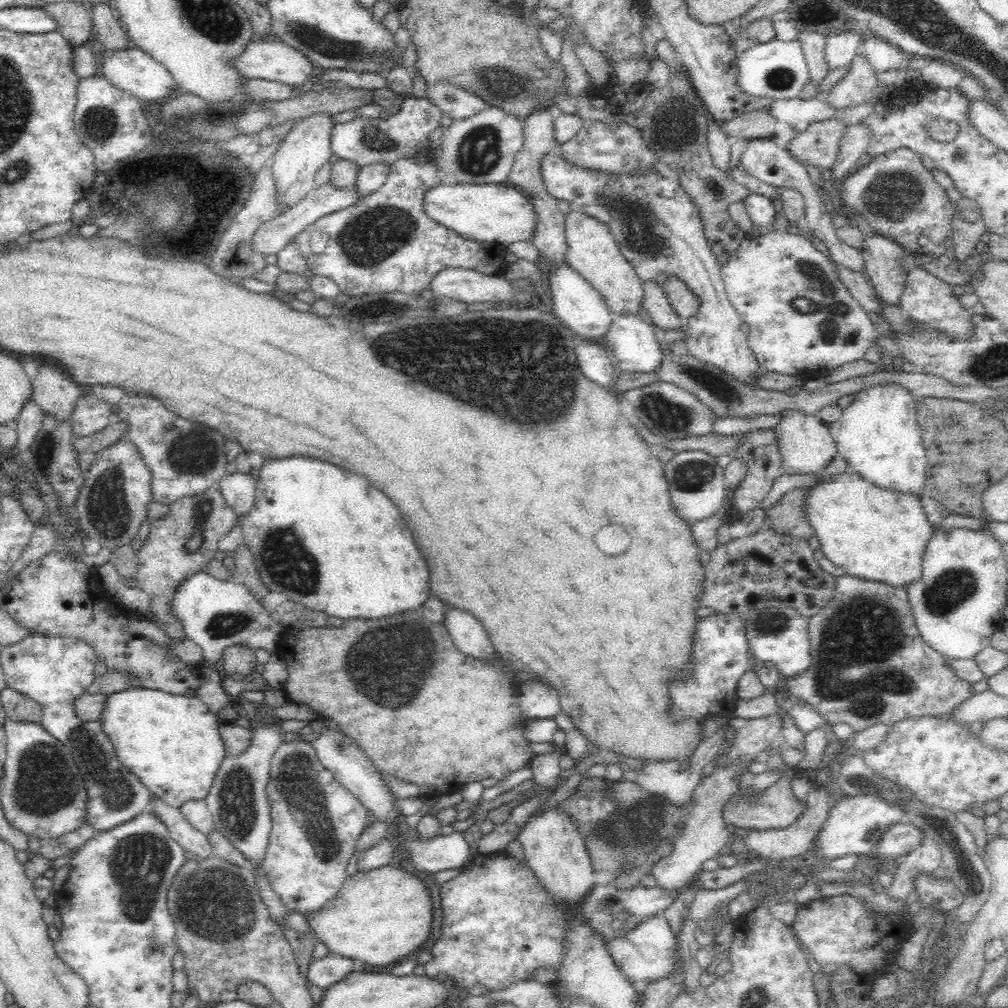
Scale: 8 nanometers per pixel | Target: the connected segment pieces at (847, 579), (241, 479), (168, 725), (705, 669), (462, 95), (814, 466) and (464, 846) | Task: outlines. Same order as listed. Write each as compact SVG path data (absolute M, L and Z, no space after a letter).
M844 575L837 579L836 590L832 602L828 602L826 606L822 607L820 614L810 617L809 622L810 639L812 639L812 665L807 670L806 674L802 674L800 678L792 678L787 680L788 687L792 695L802 700L801 703L812 705L826 720L831 724L837 722L849 722L856 731L862 730L867 726L873 724L888 725L892 722L898 722L900 718L908 718L909 715L922 715L922 714L946 714L953 712L956 707L963 704L964 701L973 697L974 683L962 679L954 665L954 660L948 659L940 652L932 649L922 633L920 633L920 626L918 624L918 616L916 611L912 610L911 598L905 588L899 588L885 585L881 582L867 581L852 575Z
M236 471L226 474L218 482L226 502L239 516L246 516L253 507L257 480L250 473Z
M145 687L113 693L100 719L120 763L137 774L151 794L170 809L179 810L190 801L204 801L211 793L216 774L228 758L228 746L222 735L226 731L225 725L219 720L216 710L211 710L198 694L171 694Z
M718 614L704 617L700 622L699 637L696 638L696 682L692 686L672 686L672 694L676 694L676 702L680 702L683 710L691 710L691 714L708 714L715 722L732 717L731 709L737 697L737 683L745 674L749 666L748 653L750 652L746 620L738 614Z
M438 78L427 82L426 96L432 104L453 120L468 118L488 106L475 91L460 86L459 82L454 82L450 78Z
M788 412L788 416L775 427L785 474L823 473L824 468L839 455L835 438L831 435L830 425L816 419L813 415Z
M409 829L401 834L405 842L406 850L411 853L415 867L427 872L438 872L449 868L466 866L473 852L464 830L450 832L446 835L438 835L428 840L414 838L414 831Z

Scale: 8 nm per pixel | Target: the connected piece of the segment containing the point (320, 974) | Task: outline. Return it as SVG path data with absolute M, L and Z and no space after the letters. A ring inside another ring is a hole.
M331 953L324 958L312 961L308 978L310 982L328 988L340 982L356 968L355 958Z

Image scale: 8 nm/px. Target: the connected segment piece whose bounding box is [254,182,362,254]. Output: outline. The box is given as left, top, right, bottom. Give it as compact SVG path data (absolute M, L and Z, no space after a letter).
M328 182L325 185L315 186L297 204L290 207L290 210L260 226L254 237L255 246L267 254L276 254L279 250L284 249L289 242L294 241L297 234L314 224L319 218L354 206L360 198L362 198L362 192L357 184L354 186L336 186Z

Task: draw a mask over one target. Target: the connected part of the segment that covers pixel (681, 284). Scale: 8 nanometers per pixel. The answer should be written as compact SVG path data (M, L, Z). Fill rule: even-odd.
M671 273L664 283L664 290L669 296L674 310L685 320L696 315L701 310L701 300L698 294L688 287L688 283L680 276Z

